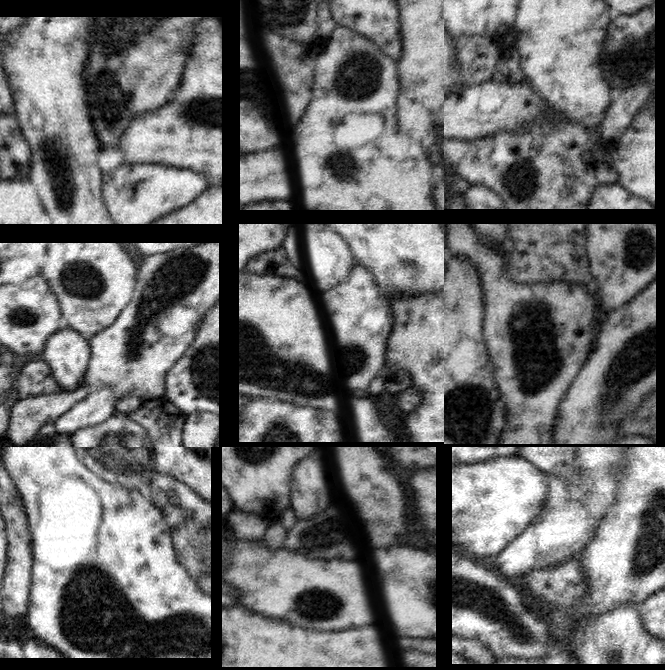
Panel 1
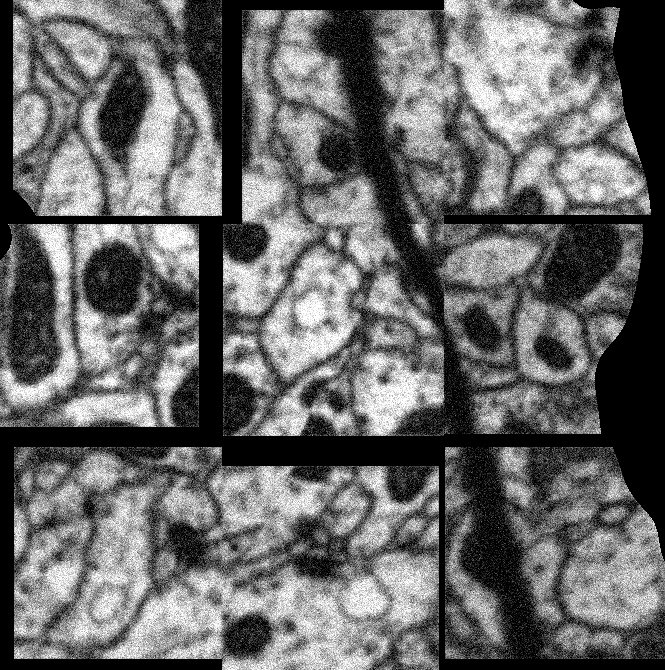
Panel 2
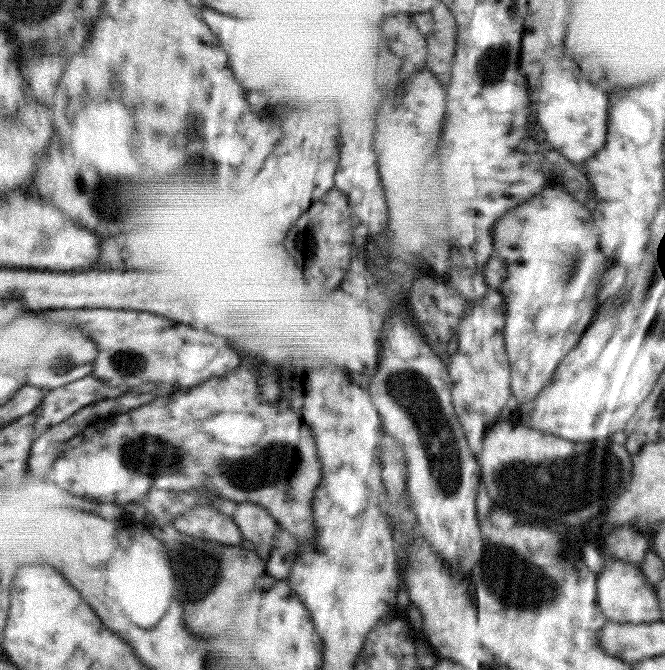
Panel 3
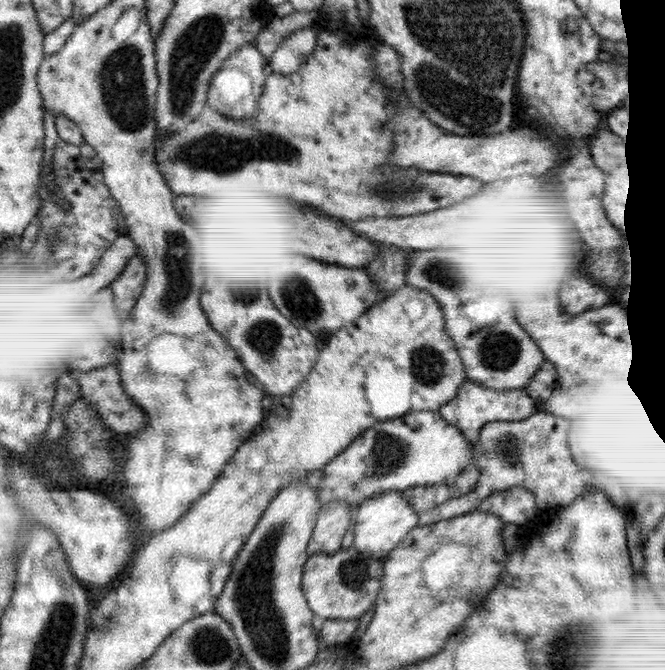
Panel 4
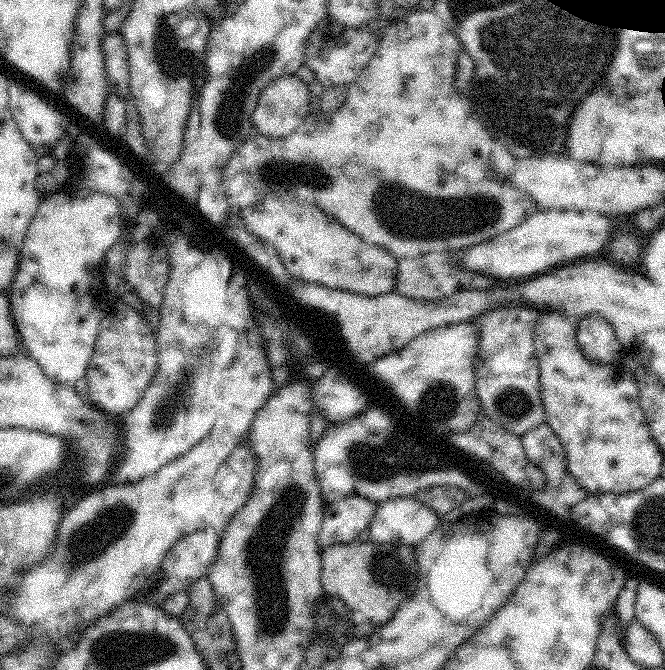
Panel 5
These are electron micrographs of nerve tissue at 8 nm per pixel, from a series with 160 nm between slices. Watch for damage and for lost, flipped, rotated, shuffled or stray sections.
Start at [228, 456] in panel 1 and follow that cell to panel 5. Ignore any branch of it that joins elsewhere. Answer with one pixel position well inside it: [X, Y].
[405, 521]

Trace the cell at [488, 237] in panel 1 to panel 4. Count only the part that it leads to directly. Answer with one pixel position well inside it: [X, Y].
[11, 389]

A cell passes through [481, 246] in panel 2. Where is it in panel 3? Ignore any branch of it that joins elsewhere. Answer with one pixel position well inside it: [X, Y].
[139, 345]

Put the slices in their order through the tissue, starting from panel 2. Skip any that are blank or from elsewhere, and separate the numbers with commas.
2, 3, 5, 4, 1

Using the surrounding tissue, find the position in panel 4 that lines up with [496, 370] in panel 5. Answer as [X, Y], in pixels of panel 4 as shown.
[469, 320]

